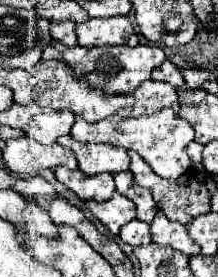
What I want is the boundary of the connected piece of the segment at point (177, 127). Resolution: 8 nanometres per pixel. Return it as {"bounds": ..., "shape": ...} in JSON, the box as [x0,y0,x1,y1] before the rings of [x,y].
{"bounds":[71,109,193,177],"shape":[[[171,109],[143,117],[105,117],[97,123],[87,123],[85,119],[77,117],[71,129],[71,137],[81,143],[111,143],[123,149],[133,149],[161,177],[179,177],[191,169],[191,159],[185,147],[193,141],[193,127]]]}

